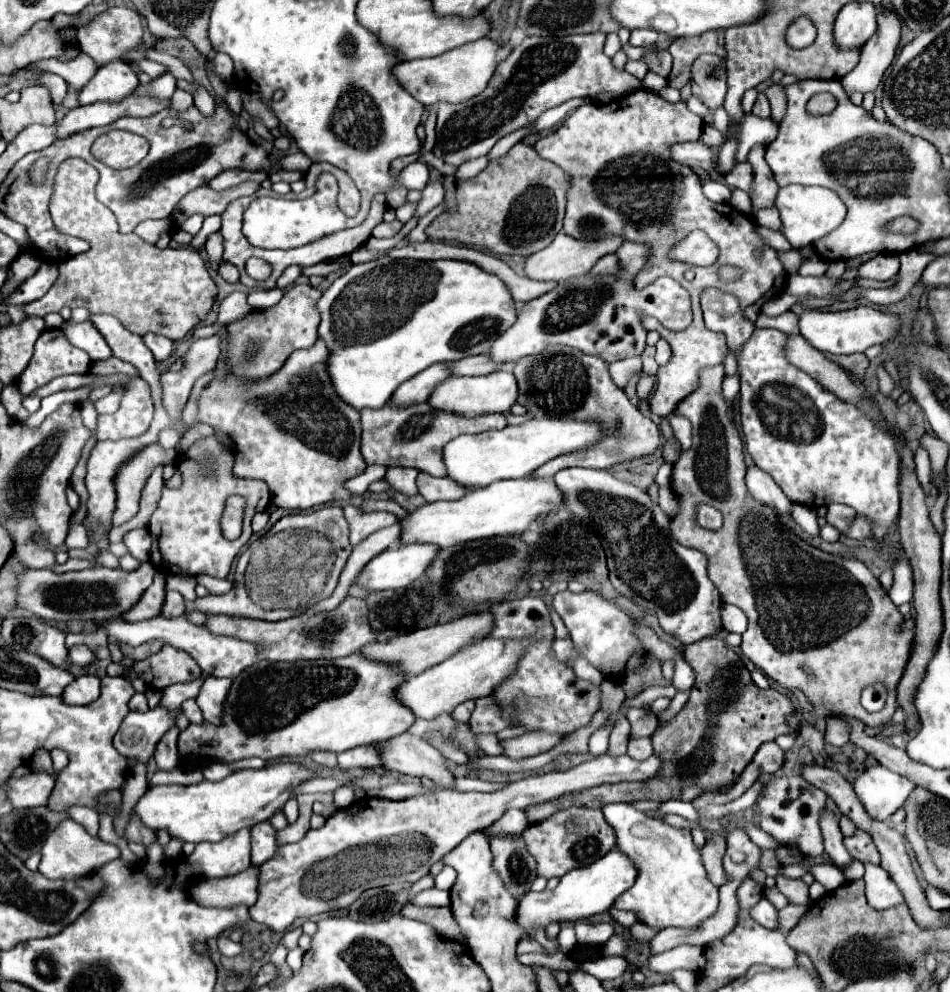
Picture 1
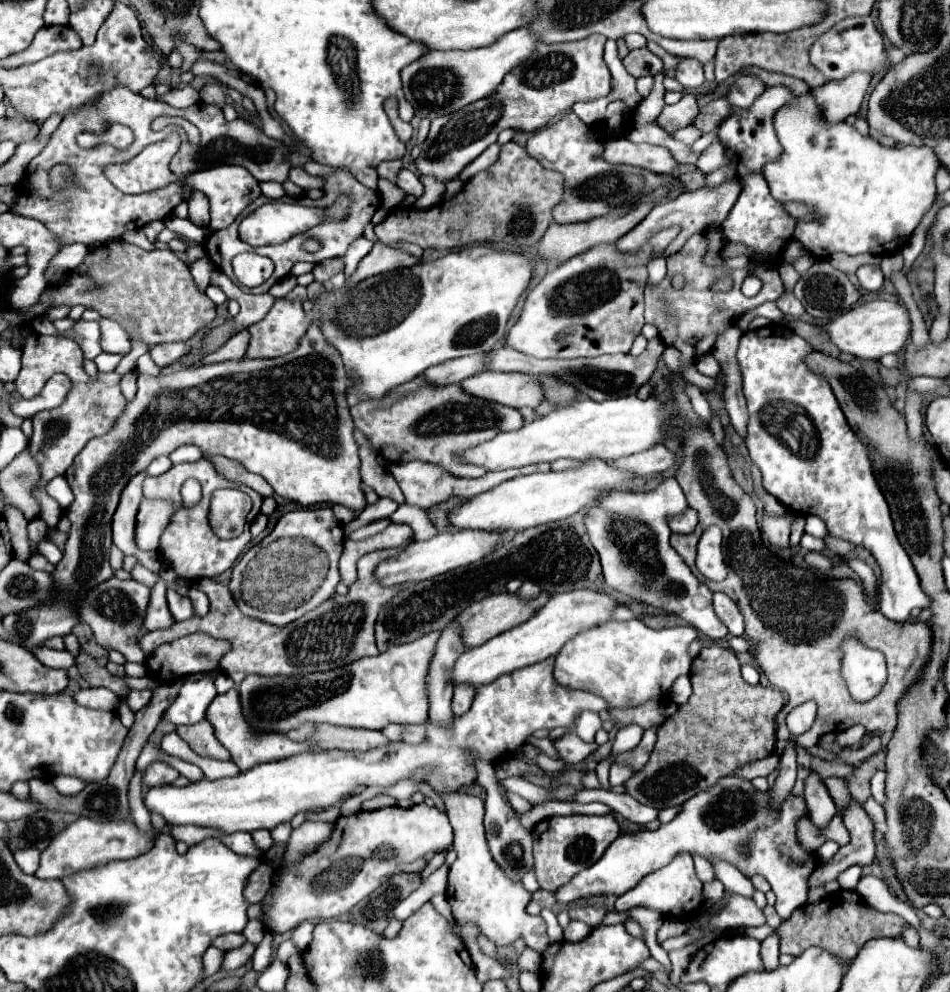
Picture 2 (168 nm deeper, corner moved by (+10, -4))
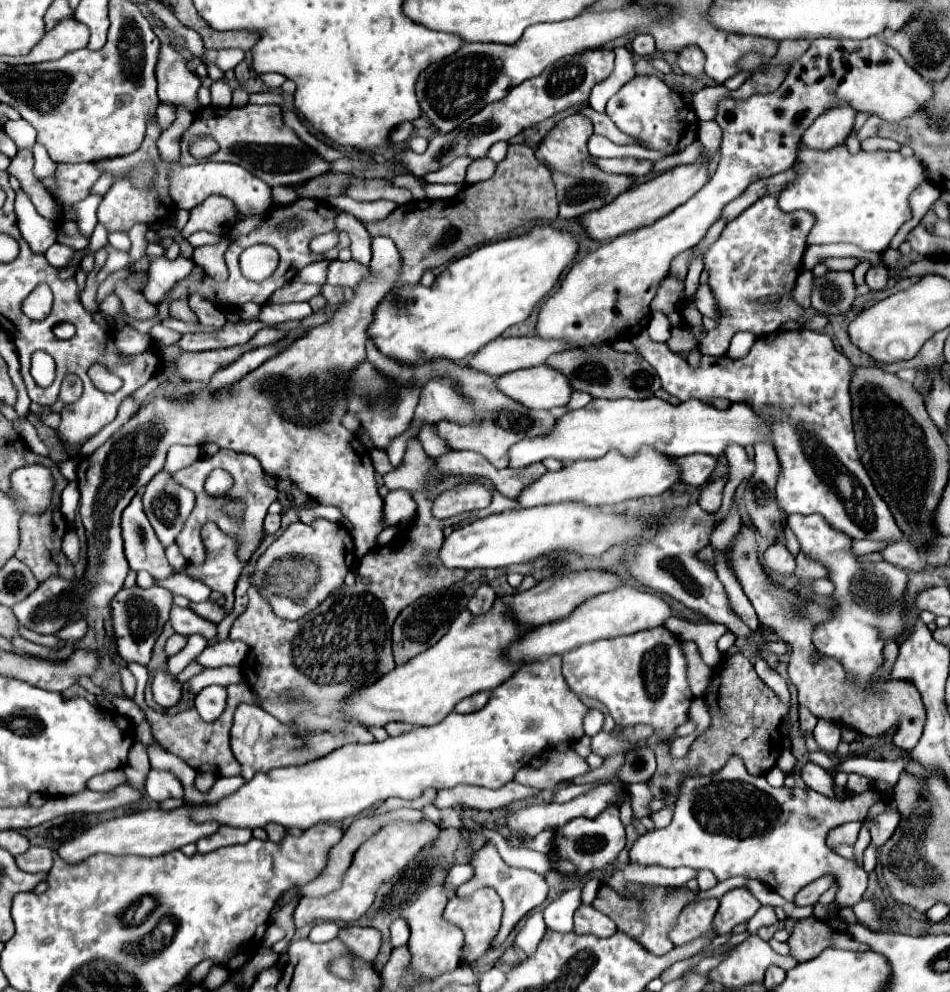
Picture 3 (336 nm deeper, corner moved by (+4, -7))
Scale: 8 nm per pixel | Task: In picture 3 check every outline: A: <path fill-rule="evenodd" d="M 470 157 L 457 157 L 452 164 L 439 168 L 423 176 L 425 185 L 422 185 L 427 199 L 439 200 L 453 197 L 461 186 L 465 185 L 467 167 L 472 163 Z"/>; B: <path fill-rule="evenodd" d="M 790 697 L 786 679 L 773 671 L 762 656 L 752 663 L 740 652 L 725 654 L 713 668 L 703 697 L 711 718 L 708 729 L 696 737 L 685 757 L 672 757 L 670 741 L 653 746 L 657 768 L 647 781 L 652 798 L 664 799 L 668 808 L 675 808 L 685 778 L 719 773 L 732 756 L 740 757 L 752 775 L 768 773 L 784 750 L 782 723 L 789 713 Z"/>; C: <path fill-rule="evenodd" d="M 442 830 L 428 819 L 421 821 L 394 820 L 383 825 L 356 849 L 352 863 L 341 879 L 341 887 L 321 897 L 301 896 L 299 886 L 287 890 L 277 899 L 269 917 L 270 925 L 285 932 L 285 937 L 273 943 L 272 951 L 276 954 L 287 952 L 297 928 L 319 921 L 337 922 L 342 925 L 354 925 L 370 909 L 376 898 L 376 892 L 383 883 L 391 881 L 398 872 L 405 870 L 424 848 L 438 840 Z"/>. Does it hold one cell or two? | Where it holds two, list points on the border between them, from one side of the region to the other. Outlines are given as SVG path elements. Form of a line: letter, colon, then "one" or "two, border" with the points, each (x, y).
A: two, border (427, 183), (451, 183), (460, 186)
B: two, border (754, 663), (753, 667), (756, 675), (789, 706)
C: two, border (301, 896), (292, 914), (292, 920), (296, 928)

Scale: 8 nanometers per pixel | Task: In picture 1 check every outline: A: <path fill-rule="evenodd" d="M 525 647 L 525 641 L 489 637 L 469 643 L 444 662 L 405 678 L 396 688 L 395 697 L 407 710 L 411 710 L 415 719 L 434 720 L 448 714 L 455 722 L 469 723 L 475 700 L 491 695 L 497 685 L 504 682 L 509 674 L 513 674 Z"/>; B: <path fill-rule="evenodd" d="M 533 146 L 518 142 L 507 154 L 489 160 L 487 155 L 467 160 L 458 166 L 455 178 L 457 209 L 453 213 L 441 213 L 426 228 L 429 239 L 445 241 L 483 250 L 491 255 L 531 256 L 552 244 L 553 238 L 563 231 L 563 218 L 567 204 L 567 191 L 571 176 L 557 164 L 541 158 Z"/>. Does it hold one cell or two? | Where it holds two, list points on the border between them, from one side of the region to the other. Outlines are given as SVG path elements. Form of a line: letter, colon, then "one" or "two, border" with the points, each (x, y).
A: two, border (474, 700), (462, 701), (448, 714)
B: two, border (489, 160), (485, 167), (474, 177), (460, 181), (457, 184)

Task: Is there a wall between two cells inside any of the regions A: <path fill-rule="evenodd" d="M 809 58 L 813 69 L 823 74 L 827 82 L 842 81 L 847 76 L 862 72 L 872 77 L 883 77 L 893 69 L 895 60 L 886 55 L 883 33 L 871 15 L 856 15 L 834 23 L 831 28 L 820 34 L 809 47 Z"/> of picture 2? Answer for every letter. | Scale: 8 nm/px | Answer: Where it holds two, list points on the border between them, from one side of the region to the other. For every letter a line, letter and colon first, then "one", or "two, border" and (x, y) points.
A: one

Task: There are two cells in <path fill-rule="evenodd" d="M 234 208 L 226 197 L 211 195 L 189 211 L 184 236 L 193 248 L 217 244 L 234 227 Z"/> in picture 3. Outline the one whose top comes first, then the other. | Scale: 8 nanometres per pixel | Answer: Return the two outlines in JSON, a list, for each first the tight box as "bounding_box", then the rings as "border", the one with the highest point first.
[{"bounding_box":[185,195,234,238],"border":[[[211,195],[189,211],[185,225],[185,238],[198,231],[207,231],[221,237],[231,233],[234,227],[234,208],[226,197]]]},{"bounding_box":[187,231,222,248],"border":[[[198,231],[187,237],[187,241],[193,248],[199,248],[203,247],[203,245],[217,244],[221,238],[222,237],[217,234],[212,234],[207,231]]]}]

